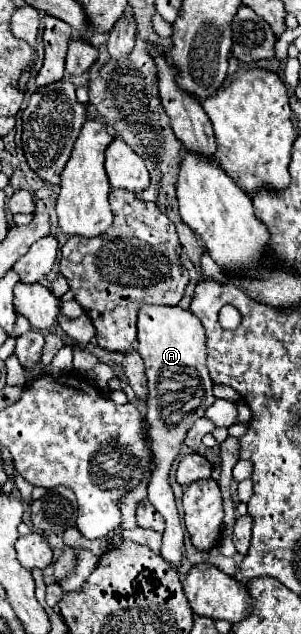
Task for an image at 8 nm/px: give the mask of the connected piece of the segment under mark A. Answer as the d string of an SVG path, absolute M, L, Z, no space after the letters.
M143 305L139 309L139 321L137 321L137 353L143 357L145 361L145 373L149 379L149 399L147 399L147 423L149 423L149 441L151 441L151 451L155 457L155 467L153 469L153 477L151 483L147 487L149 491L149 501L155 505L155 509L165 517L167 521L167 529L163 533L163 549L161 549L161 557L171 563L173 567L179 567L183 561L183 527L179 521L179 513L175 507L175 499L173 499L173 491L169 487L169 467L173 463L173 459L177 457L181 445L183 445L183 437L189 431L189 427L193 425L195 419L199 419L205 413L205 407L209 407L215 397L211 391L211 377L205 369L205 359L207 359L207 343L205 343L207 335L205 335L205 327L199 321L199 317L191 311L185 311L181 307L171 307L171 305Z

